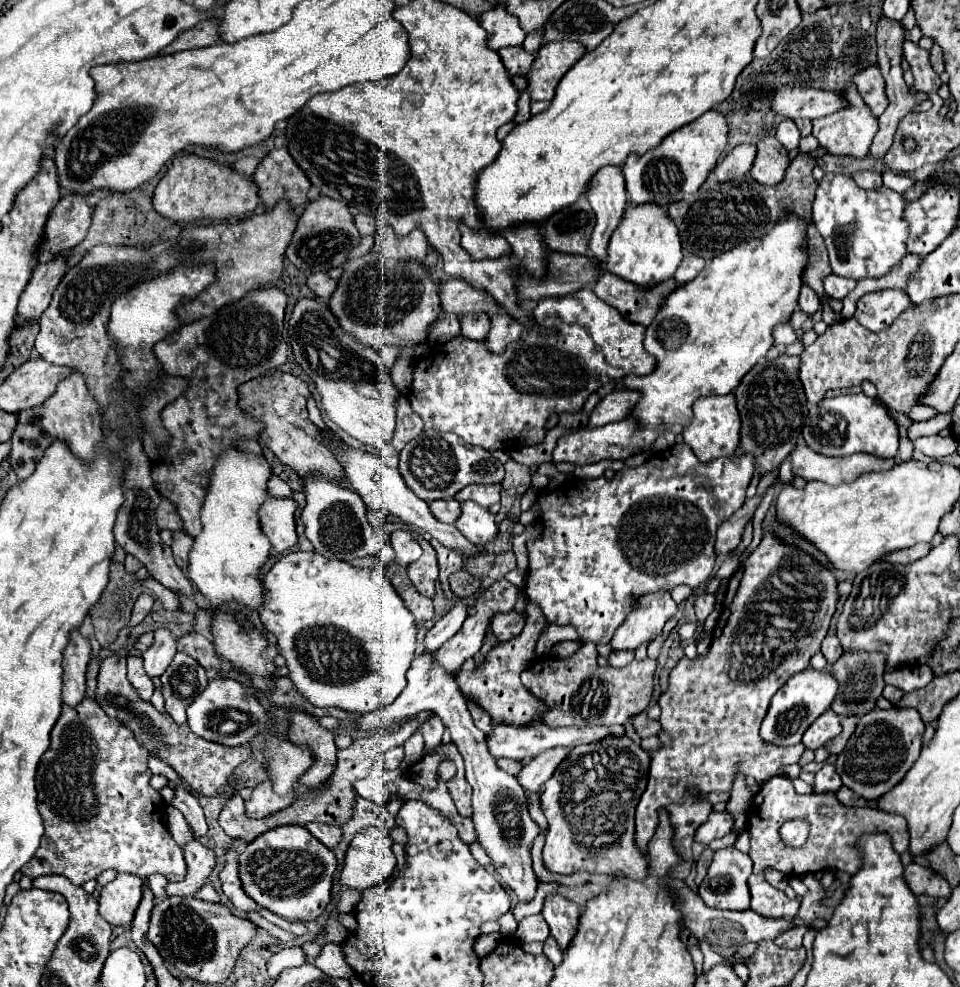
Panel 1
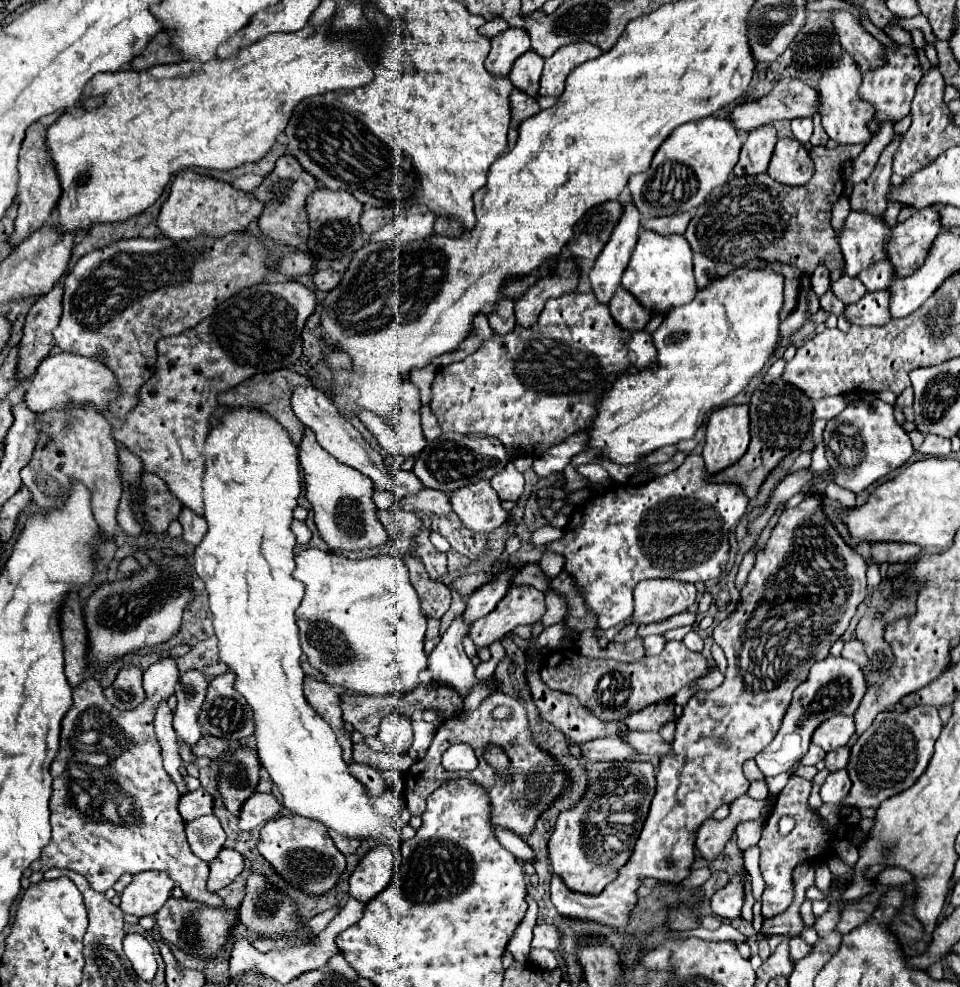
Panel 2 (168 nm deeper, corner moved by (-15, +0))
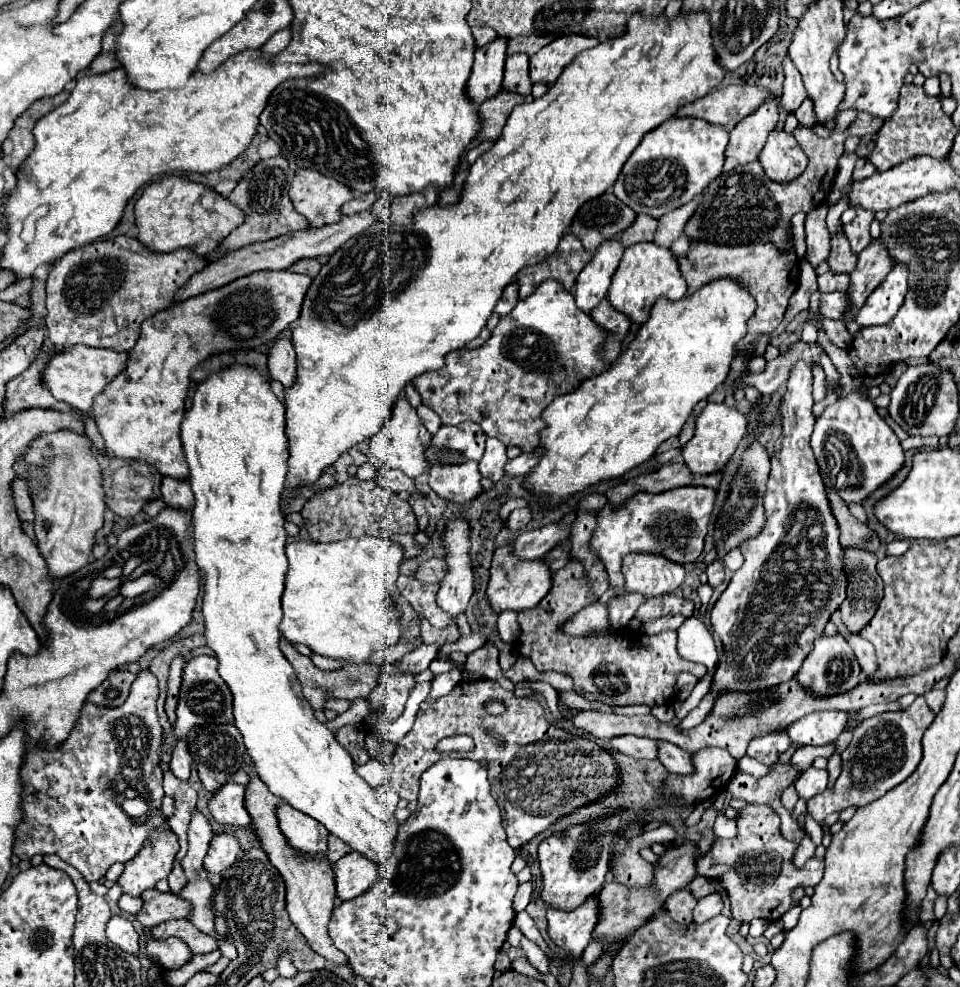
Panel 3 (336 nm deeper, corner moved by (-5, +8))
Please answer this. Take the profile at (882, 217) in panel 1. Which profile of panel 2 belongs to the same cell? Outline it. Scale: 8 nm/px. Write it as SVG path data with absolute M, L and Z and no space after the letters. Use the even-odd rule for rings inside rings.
M850 210L842 230L836 230L836 238L846 260L846 274L858 276L864 268L870 268L880 260L888 260L886 242L890 236L892 228L884 222L884 216Z

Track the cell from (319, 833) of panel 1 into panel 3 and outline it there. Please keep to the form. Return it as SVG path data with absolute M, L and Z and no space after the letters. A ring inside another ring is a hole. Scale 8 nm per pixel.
M330 836L330 840L328 840L328 852L326 852L326 858L328 858L328 862L338 862L342 856L346 856L350 852L350 848L342 842L342 840L338 840L336 836Z

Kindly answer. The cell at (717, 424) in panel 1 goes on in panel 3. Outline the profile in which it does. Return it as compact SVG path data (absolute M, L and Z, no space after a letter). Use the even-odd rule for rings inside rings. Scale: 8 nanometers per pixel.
M708 404L702 410L702 414L696 418L694 436L682 448L684 464L690 466L690 472L694 474L720 472L736 452L740 440L746 436L746 430L748 430L748 420L736 408L730 408L728 404Z

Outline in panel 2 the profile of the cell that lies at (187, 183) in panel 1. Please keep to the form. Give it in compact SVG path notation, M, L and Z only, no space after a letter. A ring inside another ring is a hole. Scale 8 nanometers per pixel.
M182 170L176 174L170 186L170 196L162 204L158 216L158 228L164 236L172 240L192 238L198 234L208 236L224 236L228 232L246 230L246 226L262 214L262 204L250 196L250 192L236 190L232 184L216 180L206 174L198 174L194 170Z

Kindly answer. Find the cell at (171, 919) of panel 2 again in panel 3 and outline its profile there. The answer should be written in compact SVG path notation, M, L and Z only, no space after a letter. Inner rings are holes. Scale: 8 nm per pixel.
M152 888L150 892L142 892L142 910L136 914L136 920L142 926L156 926L160 922L172 920L172 918L186 918L190 904L186 900L180 900L176 894L168 892L158 892L156 888Z

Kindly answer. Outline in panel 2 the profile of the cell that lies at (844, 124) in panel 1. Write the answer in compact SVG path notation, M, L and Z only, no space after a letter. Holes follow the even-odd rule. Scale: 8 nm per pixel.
M842 54L842 58L838 62L834 62L830 66L830 70L824 74L824 78L818 84L818 94L822 100L822 108L820 108L820 116L822 116L822 126L826 130L826 134L836 140L838 144L868 144L872 140L872 130L868 128L870 122L874 122L876 118L876 108L872 108L872 104L868 104L866 100L860 98L858 88L862 84L862 76L858 72L856 62L852 60L850 54Z

